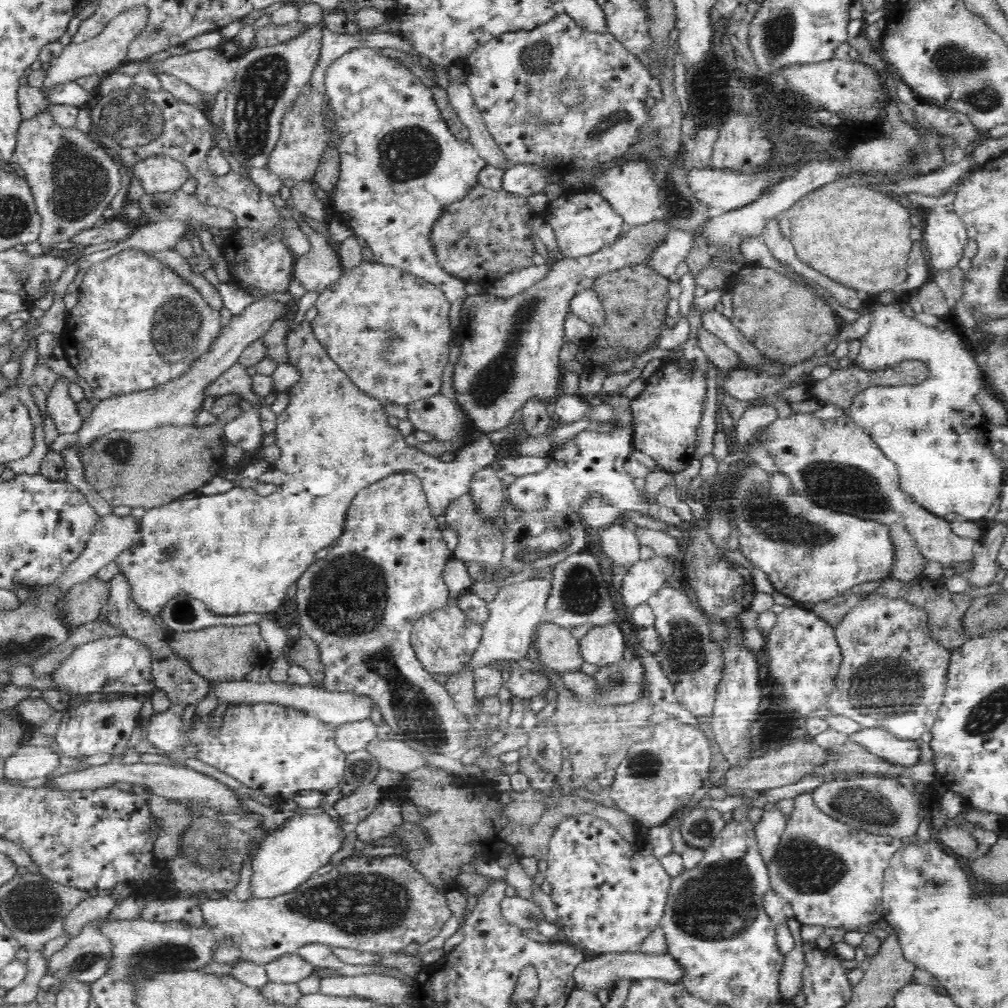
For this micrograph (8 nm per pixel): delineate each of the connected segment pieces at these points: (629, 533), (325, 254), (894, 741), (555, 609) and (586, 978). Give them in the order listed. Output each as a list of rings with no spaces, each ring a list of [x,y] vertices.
[[[622,520],[603,528],[600,535],[600,546],[612,559],[613,566],[624,566],[629,571],[640,560],[640,541],[634,531],[623,525]]]
[[[300,222],[300,226],[310,239],[310,252],[295,258],[292,276],[307,292],[321,293],[343,275],[337,245],[328,242],[324,234],[316,232],[310,225],[304,226]]]
[[[880,727],[862,728],[849,740],[859,742],[870,752],[892,764],[914,766],[920,762],[920,746],[916,740],[902,740]]]
[[[592,552],[573,553],[563,562],[554,565],[549,573],[553,578],[553,587],[546,604],[546,618],[555,625],[570,630],[584,625],[594,628],[609,625],[618,618],[612,606],[608,584]]]
[[[627,951],[622,953],[590,955],[576,966],[573,972],[573,979],[575,980],[576,987],[583,988],[588,992],[598,993],[599,990],[606,989],[606,986],[608,986],[614,978],[622,978],[622,976],[629,976],[636,980],[660,978],[674,983],[679,982],[684,975],[684,967],[669,953],[654,955]]]

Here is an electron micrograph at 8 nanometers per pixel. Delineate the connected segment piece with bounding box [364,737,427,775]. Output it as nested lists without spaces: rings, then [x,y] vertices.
[[[376,737],[364,748],[378,761],[380,768],[400,772],[402,775],[410,770],[416,770],[426,764],[425,753],[412,750],[404,742],[398,740],[380,740]]]

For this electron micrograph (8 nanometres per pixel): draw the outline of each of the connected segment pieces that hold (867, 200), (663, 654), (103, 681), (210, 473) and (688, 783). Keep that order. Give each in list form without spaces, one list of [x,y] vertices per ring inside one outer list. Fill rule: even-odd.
[[[848,182],[825,184],[776,214],[782,236],[793,244],[802,262],[842,286],[870,295],[893,291],[907,277],[912,215],[890,196]]]
[[[666,588],[653,597],[646,607],[654,612],[654,627],[663,640],[663,647],[654,657],[674,684],[676,698],[694,716],[710,718],[724,663],[720,643],[714,642],[710,636],[708,617],[692,602],[686,591],[680,589]]]
[[[126,635],[99,638],[80,644],[68,658],[60,662],[60,666],[51,674],[56,690],[64,694],[94,694],[94,692],[129,692],[150,695],[157,688],[150,671],[150,653],[138,641]]]
[[[237,403],[220,414],[216,424],[202,426],[192,424],[189,427],[164,425],[138,432],[112,430],[100,438],[94,438],[88,446],[77,446],[75,450],[81,459],[86,482],[90,483],[112,506],[130,506],[132,509],[140,506],[151,509],[172,502],[187,492],[196,492],[220,473],[225,466],[224,454],[228,442],[224,437],[224,426],[241,412],[240,404]]]
[[[673,718],[652,724],[652,736],[634,742],[615,769],[610,798],[620,810],[648,829],[666,824],[708,778],[711,756],[710,744],[698,727],[692,728]]]

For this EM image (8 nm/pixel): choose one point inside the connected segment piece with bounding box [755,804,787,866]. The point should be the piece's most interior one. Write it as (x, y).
(772, 825)

